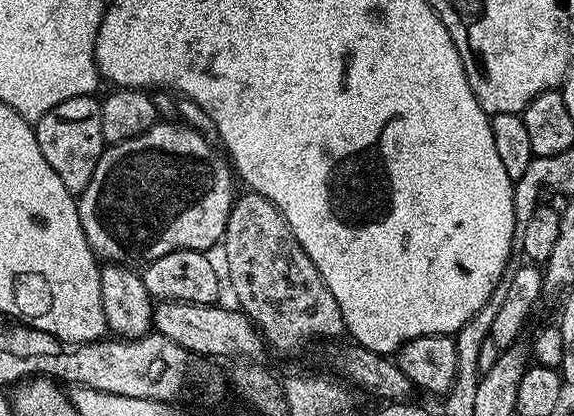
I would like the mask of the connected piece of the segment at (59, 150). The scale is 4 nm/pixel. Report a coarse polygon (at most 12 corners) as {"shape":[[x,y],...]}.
{"shape":[[73,96],[34,127],[41,156],[82,194],[105,149],[100,99]]}

